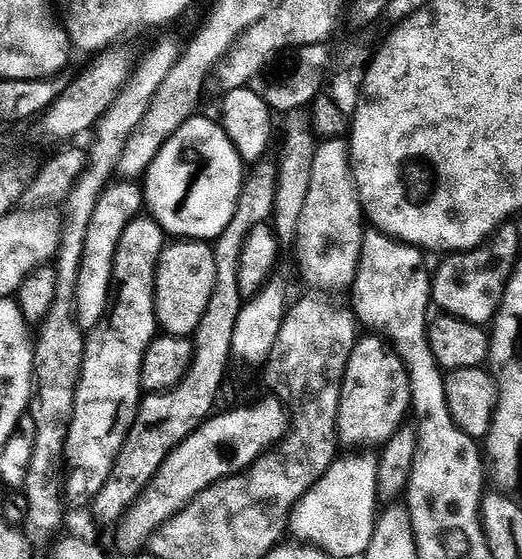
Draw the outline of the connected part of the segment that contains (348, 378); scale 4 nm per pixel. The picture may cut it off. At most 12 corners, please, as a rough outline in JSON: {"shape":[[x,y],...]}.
{"shape":[[384,335],[354,343],[335,402],[345,446],[383,446],[413,402]]}

